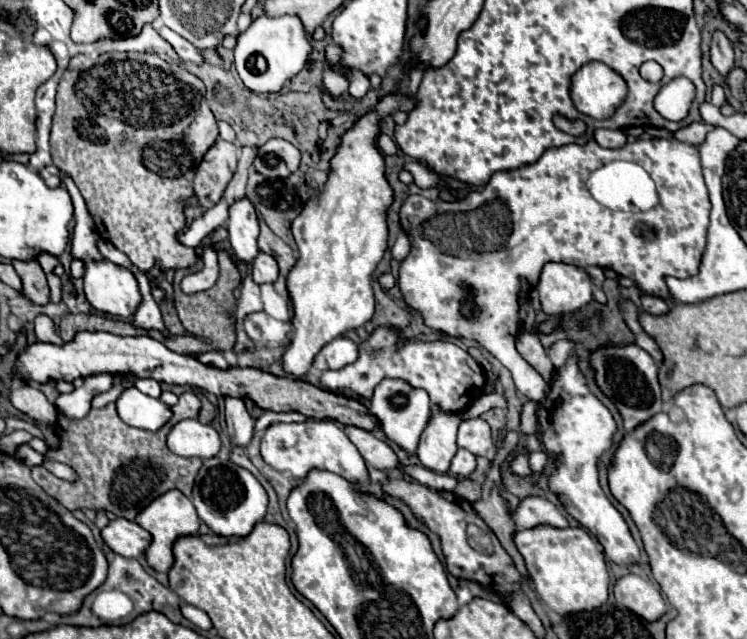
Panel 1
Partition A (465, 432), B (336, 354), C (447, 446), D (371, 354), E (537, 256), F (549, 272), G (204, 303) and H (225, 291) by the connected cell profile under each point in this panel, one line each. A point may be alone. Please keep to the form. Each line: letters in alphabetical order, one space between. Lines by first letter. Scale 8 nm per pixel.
A
B
C
D
E
F
G H

